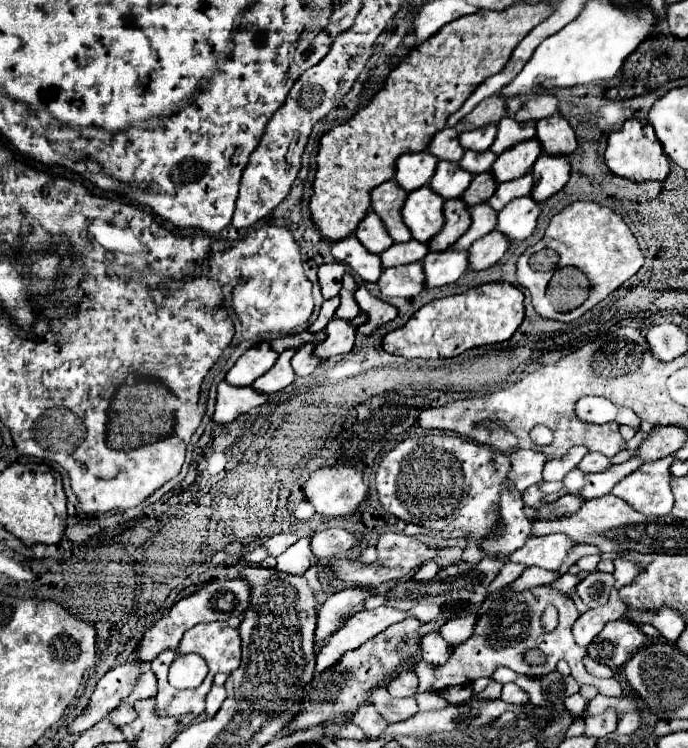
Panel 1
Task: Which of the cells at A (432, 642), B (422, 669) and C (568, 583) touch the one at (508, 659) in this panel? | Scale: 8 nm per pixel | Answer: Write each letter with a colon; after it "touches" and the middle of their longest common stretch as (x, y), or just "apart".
A: touches (446, 661)
B: touches (434, 678)
C: touches (560, 590)

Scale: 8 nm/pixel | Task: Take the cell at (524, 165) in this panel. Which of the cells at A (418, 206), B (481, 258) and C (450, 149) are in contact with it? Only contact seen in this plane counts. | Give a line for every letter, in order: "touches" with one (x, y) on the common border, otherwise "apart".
A: apart
B: apart
C: apart

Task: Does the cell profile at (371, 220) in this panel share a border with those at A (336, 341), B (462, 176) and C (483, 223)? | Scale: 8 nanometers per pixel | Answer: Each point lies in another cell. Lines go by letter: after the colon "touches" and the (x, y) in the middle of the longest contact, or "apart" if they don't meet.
A: apart
B: apart
C: apart

